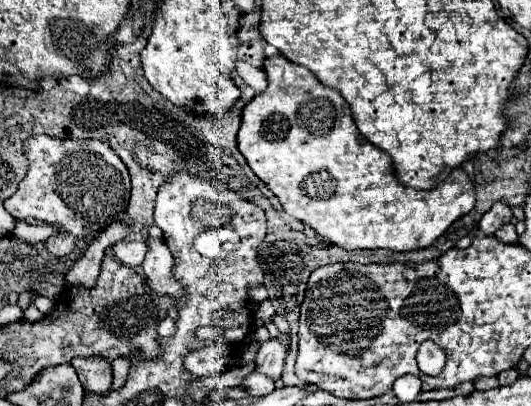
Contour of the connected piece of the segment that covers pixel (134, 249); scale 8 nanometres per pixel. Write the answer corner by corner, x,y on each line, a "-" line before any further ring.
118,242
112,248
114,248
114,256
130,268
140,266
142,258
146,256
146,242

